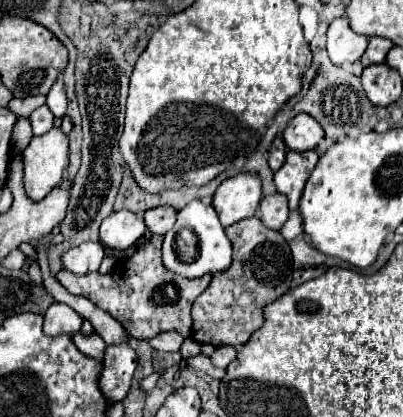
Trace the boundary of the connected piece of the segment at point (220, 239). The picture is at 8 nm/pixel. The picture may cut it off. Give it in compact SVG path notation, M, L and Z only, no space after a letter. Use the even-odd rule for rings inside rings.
M192 200L182 210L176 212L176 224L172 226L170 232L166 232L164 242L162 242L162 264L166 270L170 270L178 276L184 276L184 278L202 278L204 274L226 272L230 268L230 262L232 262L232 246L230 246L230 240L224 234L224 228L212 206L204 206L200 200ZM182 228L190 228L198 238L198 258L192 264L182 264L176 258L176 236Z

